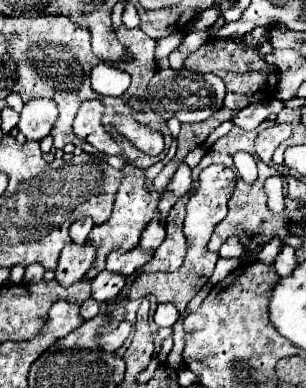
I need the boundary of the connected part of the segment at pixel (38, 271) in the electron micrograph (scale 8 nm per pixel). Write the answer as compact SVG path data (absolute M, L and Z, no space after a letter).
M30 264L30 266L26 266L24 282L40 282L42 276L44 276L44 268L40 264Z

